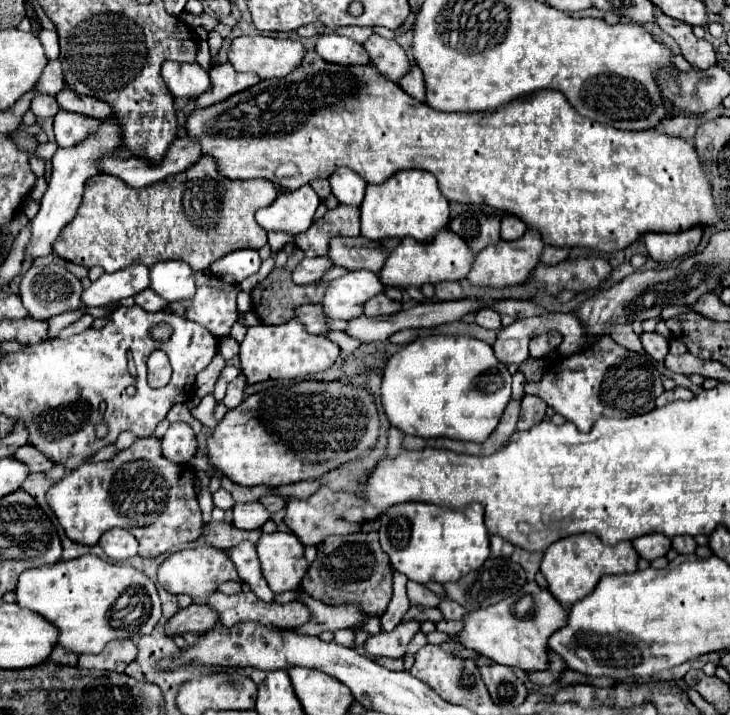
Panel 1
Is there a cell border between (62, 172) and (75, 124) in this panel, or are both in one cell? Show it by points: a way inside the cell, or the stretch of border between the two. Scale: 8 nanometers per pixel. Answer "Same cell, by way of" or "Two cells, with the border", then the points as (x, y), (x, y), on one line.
Two cells, with the border (58, 148), (69, 148), (84, 143), (89, 137), (91, 137), (91, 135), (94, 135), (100, 129), (102, 122)

